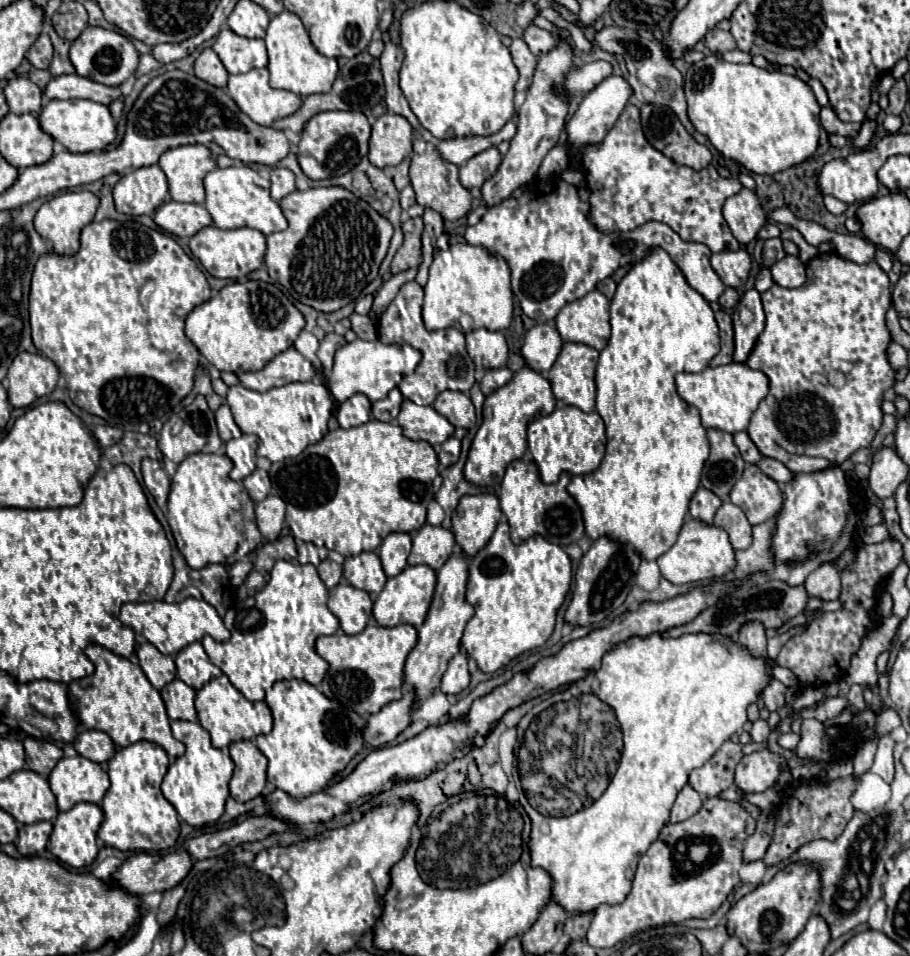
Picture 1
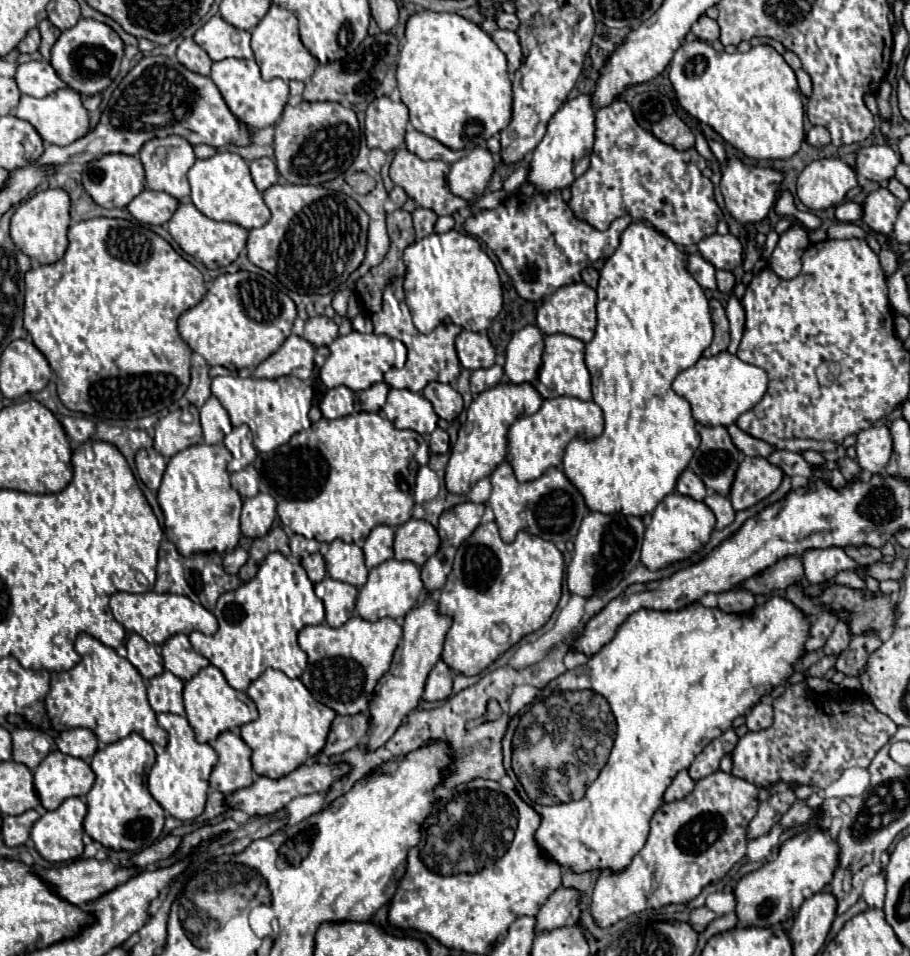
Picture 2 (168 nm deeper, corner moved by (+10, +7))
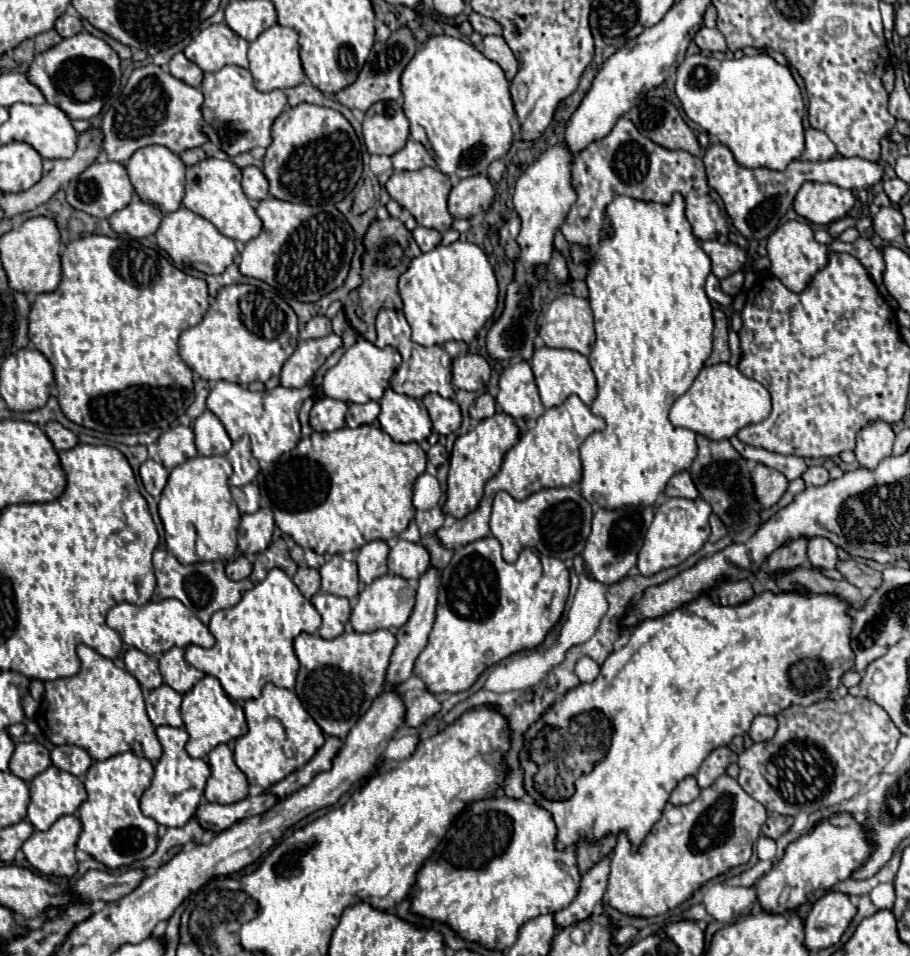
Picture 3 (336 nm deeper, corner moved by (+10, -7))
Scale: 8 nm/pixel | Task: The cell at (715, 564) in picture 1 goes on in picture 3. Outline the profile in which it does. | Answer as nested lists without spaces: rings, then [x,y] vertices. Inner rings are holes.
[[[670,498],[662,506],[658,506],[656,516],[644,536],[644,544],[638,552],[638,570],[644,576],[652,576],[660,570],[680,566],[688,556],[698,552],[710,536],[708,516],[712,514],[710,504],[702,498],[686,500],[686,498]]]

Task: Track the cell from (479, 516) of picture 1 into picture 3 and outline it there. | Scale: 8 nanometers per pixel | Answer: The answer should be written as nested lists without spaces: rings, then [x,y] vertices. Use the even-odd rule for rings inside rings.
[[[430,568],[430,570],[420,578],[420,586],[418,586],[418,594],[416,594],[416,604],[414,604],[414,610],[412,610],[408,622],[396,630],[396,640],[398,640],[398,644],[396,644],[396,648],[392,650],[390,666],[388,666],[388,670],[386,670],[386,682],[384,682],[386,688],[396,688],[398,684],[406,682],[408,676],[412,674],[414,660],[418,658],[418,654],[420,654],[422,648],[426,646],[430,628],[432,628],[432,624],[434,624],[436,596],[438,596],[436,592],[438,592],[438,572],[436,572],[434,568]]]

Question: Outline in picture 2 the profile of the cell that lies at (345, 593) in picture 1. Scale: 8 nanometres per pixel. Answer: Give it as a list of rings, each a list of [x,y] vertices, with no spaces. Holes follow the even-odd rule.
[[[324,578],[314,586],[316,596],[324,602],[326,622],[334,628],[346,624],[356,608],[358,590],[352,584],[338,582],[334,578]]]

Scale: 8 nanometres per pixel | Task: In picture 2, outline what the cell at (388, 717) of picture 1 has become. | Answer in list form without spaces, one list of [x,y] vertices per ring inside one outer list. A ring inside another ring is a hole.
[[[354,714],[354,716],[336,716],[328,734],[326,750],[322,750],[322,756],[342,754],[354,746],[358,746],[370,730],[370,716],[366,714]]]

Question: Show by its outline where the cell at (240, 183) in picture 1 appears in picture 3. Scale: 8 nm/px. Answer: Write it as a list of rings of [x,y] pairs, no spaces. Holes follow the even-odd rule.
[[[206,158],[194,166],[186,166],[186,188],[182,206],[192,210],[194,214],[210,220],[224,236],[240,242],[248,242],[262,230],[262,220],[258,218],[254,206],[244,196],[242,190],[242,174],[240,168],[230,160]]]

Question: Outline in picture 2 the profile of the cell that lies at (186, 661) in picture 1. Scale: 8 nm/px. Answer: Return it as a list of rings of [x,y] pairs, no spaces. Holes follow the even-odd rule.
[[[186,634],[172,636],[162,646],[162,658],[164,658],[164,668],[170,670],[180,680],[190,680],[210,664],[204,656],[194,652]]]

